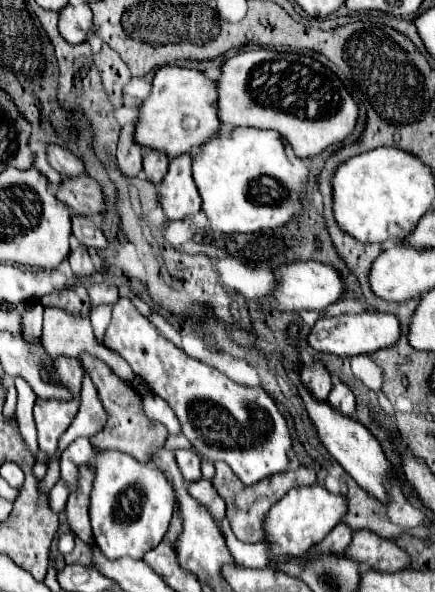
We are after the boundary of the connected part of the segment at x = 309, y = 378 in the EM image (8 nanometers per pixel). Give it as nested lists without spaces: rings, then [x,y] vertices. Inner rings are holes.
[[[317,361],[317,369],[301,371],[299,379],[315,401],[325,401],[327,399],[327,395],[331,391],[331,375],[327,373],[327,369],[319,361]]]

